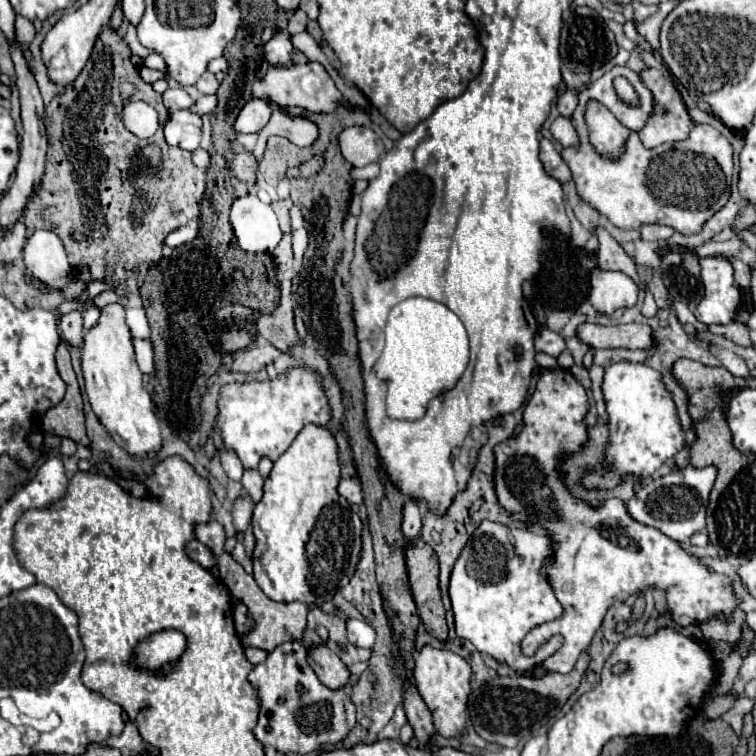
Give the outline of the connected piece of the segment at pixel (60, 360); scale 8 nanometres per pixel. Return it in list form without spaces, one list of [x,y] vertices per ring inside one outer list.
[[[61,341],[61,345],[57,347],[55,353],[55,361],[57,361],[57,369],[59,375],[63,377],[65,385],[67,385],[67,393],[63,397],[63,401],[49,409],[43,419],[41,419],[41,429],[59,437],[69,437],[75,443],[81,443],[85,447],[89,447],[89,439],[85,433],[85,417],[83,417],[83,401],[81,401],[81,393],[79,393],[79,385],[71,367],[71,359],[69,359],[69,347],[65,341]]]

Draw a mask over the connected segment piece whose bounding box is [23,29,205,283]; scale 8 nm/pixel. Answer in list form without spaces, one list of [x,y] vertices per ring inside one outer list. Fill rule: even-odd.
[[[105,29],[95,43],[91,61],[83,67],[79,77],[71,85],[67,85],[45,107],[45,125],[47,125],[47,137],[49,137],[45,179],[43,179],[41,189],[33,195],[29,209],[23,217],[25,227],[29,231],[35,231],[35,229],[53,231],[63,241],[73,271],[77,271],[79,267],[87,267],[91,273],[91,281],[105,281],[107,271],[111,271],[109,275],[113,277],[115,283],[123,283],[127,273],[133,273],[137,277],[143,265],[153,267],[155,263],[161,261],[165,237],[171,231],[191,221],[201,221],[201,201],[205,197],[205,173],[193,165],[189,151],[167,145],[163,137],[163,125],[169,113],[161,101],[161,95],[155,93],[153,87],[139,77],[139,69],[131,65],[129,55],[131,51],[127,43],[117,35],[117,31]],[[121,81],[133,81],[137,85],[137,99],[151,103],[151,107],[159,113],[161,129],[151,139],[139,139],[123,127],[121,123],[123,99],[119,95]],[[151,143],[157,143],[163,151],[159,171],[133,169],[133,159],[137,157],[137,151]]]

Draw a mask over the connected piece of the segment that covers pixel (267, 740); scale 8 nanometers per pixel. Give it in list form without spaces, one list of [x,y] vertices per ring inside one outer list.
[[[301,641],[279,645],[267,655],[267,661],[253,667],[247,681],[255,687],[261,701],[259,721],[253,729],[263,747],[273,747],[279,753],[307,755],[321,745],[343,741],[355,727],[355,705],[345,689],[333,691],[325,687],[315,671],[307,665],[307,647]]]

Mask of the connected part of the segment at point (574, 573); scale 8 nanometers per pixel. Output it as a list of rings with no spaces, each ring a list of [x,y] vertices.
[[[567,369],[543,371],[535,393],[525,405],[525,427],[521,435],[495,447],[495,489],[499,503],[515,517],[547,527],[555,545],[555,559],[545,565],[545,573],[565,613],[529,631],[521,647],[527,657],[533,657],[539,645],[549,637],[557,633],[563,635],[563,647],[543,662],[545,669],[559,673],[569,673],[575,667],[577,657],[589,647],[607,609],[617,601],[627,601],[627,597],[639,591],[663,589],[667,593],[671,619],[681,627],[713,617],[729,621],[739,607],[739,599],[727,575],[709,571],[697,557],[687,553],[681,543],[669,539],[659,529],[637,523],[623,507],[623,501],[609,499],[599,509],[591,509],[585,503],[577,503],[561,485],[557,463],[585,443],[587,407],[583,385]]]

